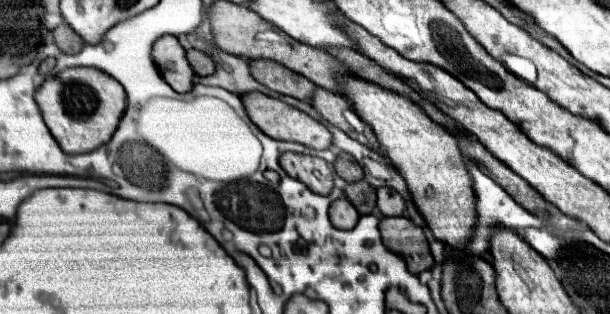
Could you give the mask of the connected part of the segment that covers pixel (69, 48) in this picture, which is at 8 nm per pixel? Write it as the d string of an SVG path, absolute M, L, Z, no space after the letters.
M65 22L53 30L53 36L55 36L55 44L67 54L77 54L85 46L83 38Z

